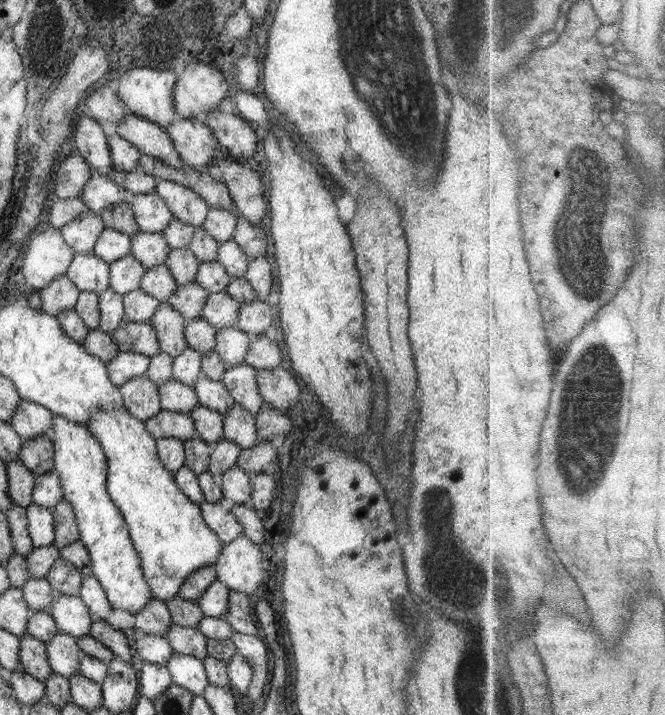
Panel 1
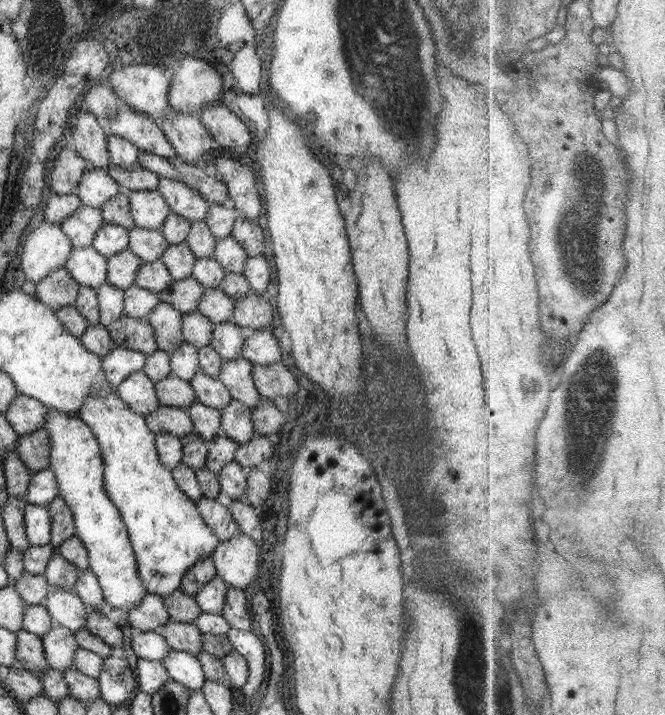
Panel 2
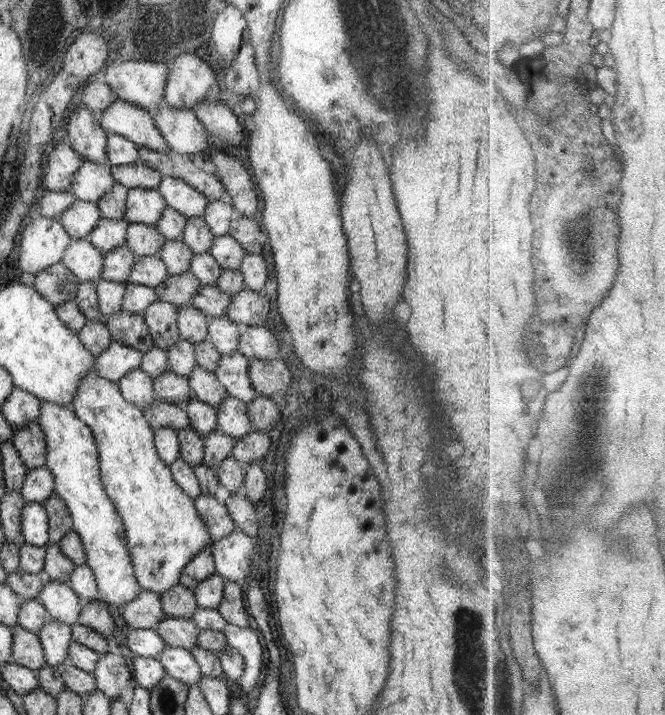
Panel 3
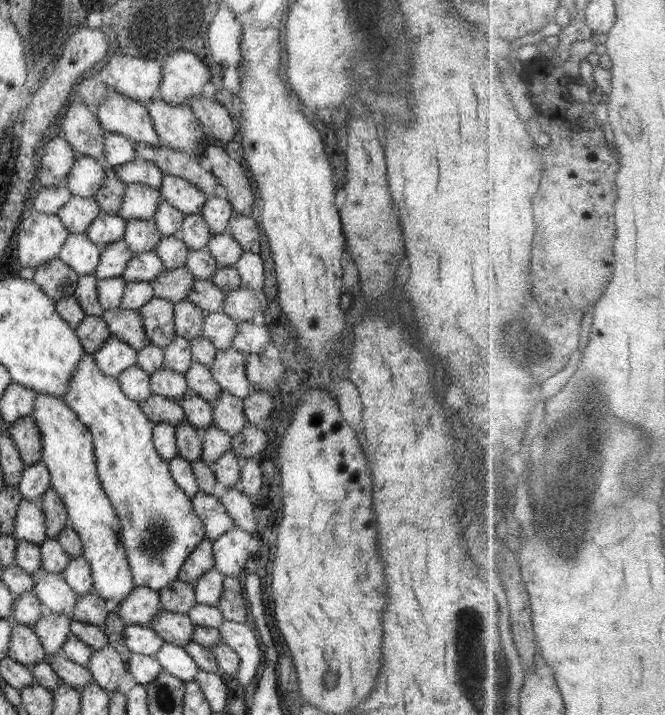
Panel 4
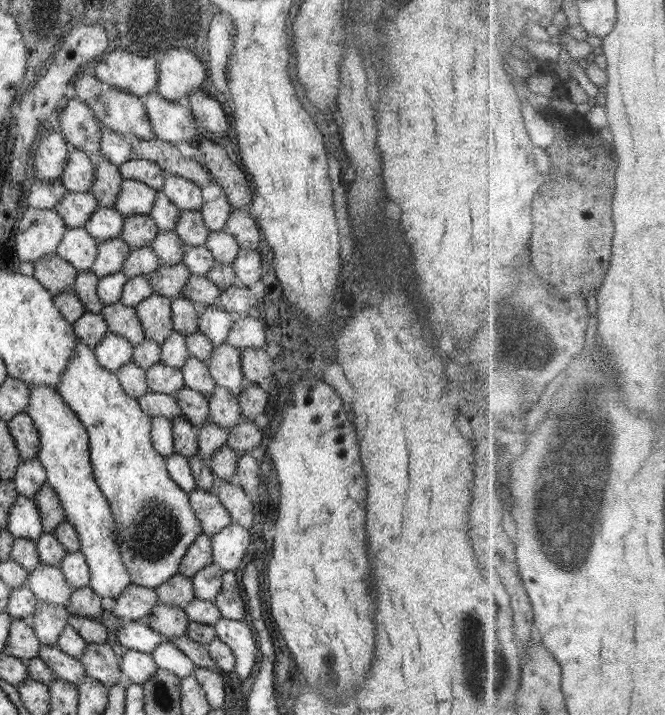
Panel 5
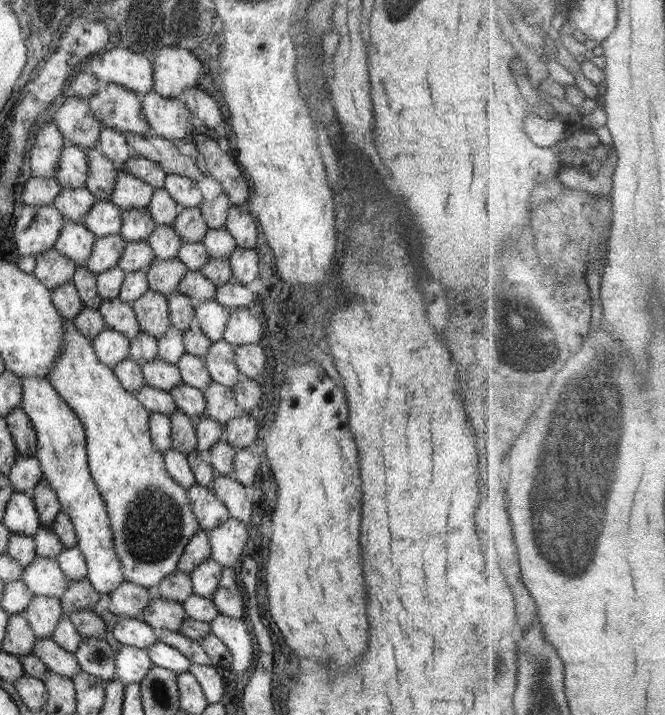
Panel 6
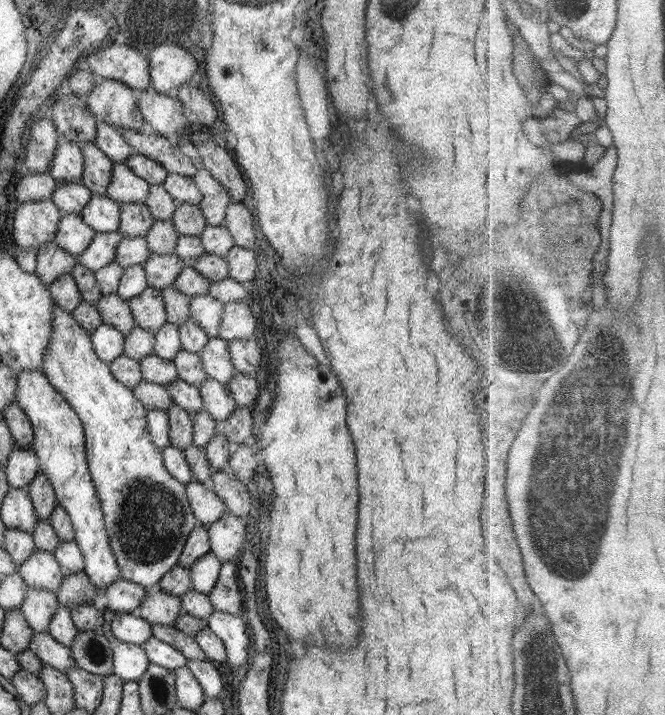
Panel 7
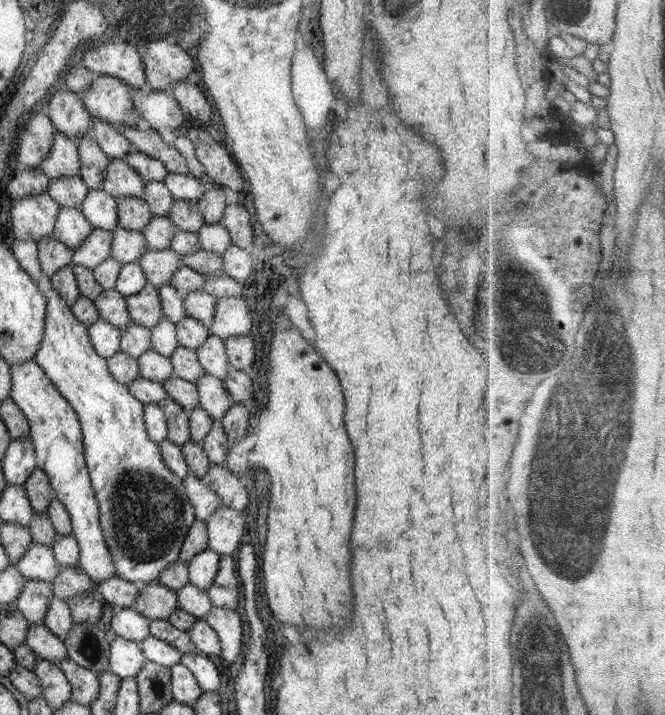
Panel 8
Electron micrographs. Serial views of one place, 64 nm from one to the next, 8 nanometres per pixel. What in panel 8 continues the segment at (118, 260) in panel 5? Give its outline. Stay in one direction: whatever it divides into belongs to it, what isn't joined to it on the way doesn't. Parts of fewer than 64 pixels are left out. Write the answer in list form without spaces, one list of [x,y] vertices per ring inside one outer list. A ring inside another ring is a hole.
[[[100,228],[92,229],[92,232],[84,239],[84,242],[73,250],[71,265],[82,266],[91,270],[96,269],[110,257],[112,235],[114,235],[112,231]]]

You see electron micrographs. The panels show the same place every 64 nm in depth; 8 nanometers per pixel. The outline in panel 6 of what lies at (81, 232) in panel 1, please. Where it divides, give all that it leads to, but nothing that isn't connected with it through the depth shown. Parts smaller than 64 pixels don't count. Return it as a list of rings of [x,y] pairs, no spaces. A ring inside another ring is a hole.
[[[85,186],[63,188],[60,194],[54,197],[53,205],[60,211],[63,220],[82,223],[86,213],[90,211],[96,200]]]

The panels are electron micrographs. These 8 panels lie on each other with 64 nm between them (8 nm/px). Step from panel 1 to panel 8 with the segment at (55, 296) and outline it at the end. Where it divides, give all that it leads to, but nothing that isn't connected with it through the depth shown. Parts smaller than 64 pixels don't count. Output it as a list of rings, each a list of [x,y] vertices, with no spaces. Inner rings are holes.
[[[51,234],[38,240],[38,260],[42,271],[51,277],[58,270],[69,267],[73,259],[73,250]]]

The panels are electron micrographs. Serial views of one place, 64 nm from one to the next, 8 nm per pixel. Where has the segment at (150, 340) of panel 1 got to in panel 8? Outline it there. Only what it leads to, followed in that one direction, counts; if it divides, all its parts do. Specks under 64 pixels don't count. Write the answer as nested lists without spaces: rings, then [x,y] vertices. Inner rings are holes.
[[[112,288],[103,289],[93,301],[99,312],[99,318],[123,331],[132,321],[125,300],[124,295]]]

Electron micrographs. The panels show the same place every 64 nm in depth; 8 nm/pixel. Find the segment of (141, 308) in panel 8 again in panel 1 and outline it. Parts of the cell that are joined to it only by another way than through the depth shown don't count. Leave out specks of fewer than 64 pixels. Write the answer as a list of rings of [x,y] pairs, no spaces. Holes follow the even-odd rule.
[[[160,303],[149,323],[156,331],[160,352],[174,358],[188,347],[184,336],[186,320],[170,303]]]

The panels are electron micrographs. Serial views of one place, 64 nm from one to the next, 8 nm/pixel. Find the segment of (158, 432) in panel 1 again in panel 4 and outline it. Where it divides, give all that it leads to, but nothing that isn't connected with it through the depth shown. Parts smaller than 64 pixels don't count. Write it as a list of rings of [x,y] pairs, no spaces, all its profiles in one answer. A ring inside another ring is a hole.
[[[152,395],[148,399],[140,401],[139,405],[142,412],[146,413],[152,423],[166,422],[176,426],[187,422],[181,403],[174,399]]]

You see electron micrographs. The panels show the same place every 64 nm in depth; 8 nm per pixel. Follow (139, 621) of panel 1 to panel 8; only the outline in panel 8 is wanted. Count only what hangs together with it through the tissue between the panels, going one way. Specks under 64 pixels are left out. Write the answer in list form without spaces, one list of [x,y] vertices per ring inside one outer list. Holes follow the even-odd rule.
[[[112,575],[110,579],[95,585],[93,590],[102,594],[106,610],[108,610],[114,605],[122,608],[132,607],[138,598],[141,586],[124,580],[118,575]]]

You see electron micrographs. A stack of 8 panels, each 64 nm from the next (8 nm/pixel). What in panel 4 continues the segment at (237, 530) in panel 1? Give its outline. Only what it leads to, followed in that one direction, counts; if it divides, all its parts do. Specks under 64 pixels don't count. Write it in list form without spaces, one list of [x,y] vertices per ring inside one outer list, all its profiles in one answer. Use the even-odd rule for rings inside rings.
[[[198,491],[190,497],[190,500],[194,513],[202,520],[208,539],[214,541],[235,526],[221,500],[214,497],[213,494]]]

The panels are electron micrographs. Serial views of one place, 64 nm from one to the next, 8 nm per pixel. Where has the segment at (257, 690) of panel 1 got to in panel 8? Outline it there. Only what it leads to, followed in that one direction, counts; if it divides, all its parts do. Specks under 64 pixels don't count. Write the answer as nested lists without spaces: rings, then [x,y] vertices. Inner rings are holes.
[[[212,607],[204,617],[220,640],[221,657],[226,662],[234,662],[245,648],[245,643],[242,642],[242,620],[238,611],[236,609]]]

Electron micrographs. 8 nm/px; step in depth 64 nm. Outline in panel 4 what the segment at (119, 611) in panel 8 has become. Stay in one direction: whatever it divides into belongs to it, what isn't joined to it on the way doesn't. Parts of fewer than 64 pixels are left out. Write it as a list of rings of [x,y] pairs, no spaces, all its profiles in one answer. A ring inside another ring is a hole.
[[[126,624],[122,632],[122,642],[132,653],[155,657],[164,639],[149,626]]]

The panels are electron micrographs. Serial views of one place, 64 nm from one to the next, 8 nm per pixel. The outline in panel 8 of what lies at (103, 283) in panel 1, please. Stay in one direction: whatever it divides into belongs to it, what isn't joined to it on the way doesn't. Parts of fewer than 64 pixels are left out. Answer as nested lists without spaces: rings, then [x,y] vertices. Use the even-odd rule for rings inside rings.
[[[59,207],[52,236],[74,250],[90,235],[93,226],[76,207]]]

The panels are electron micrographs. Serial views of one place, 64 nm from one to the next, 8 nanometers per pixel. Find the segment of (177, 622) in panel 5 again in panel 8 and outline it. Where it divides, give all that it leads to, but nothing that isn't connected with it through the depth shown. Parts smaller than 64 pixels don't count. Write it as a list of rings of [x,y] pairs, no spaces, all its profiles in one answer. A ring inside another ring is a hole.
[[[156,580],[152,584],[141,585],[138,598],[131,609],[148,620],[168,620],[176,607],[178,607],[177,592],[159,584]]]

